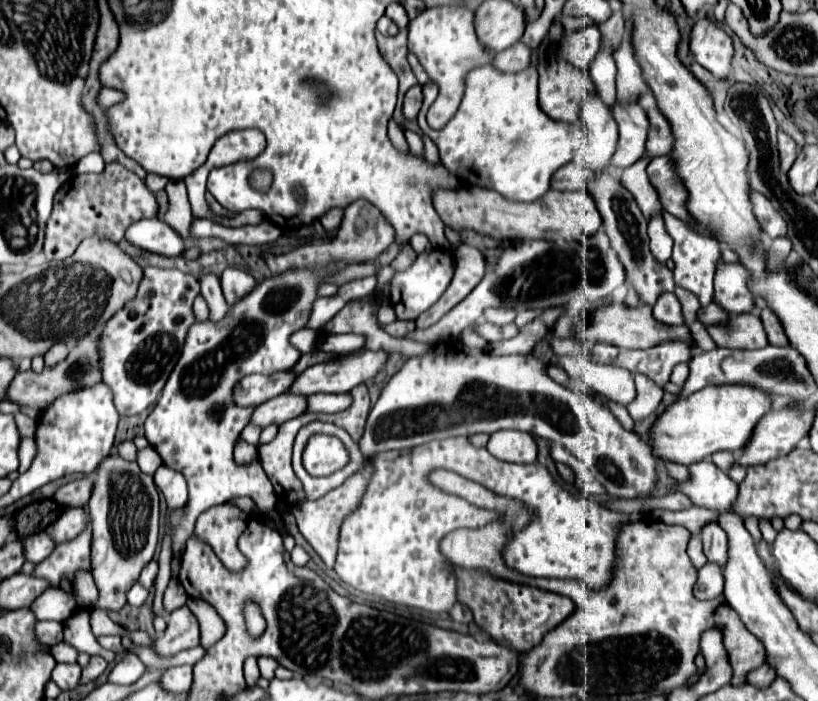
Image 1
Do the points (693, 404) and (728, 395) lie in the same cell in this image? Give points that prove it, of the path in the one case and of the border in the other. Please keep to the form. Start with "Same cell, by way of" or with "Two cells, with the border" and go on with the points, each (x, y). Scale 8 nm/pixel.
Same cell, by way of (713, 414)

